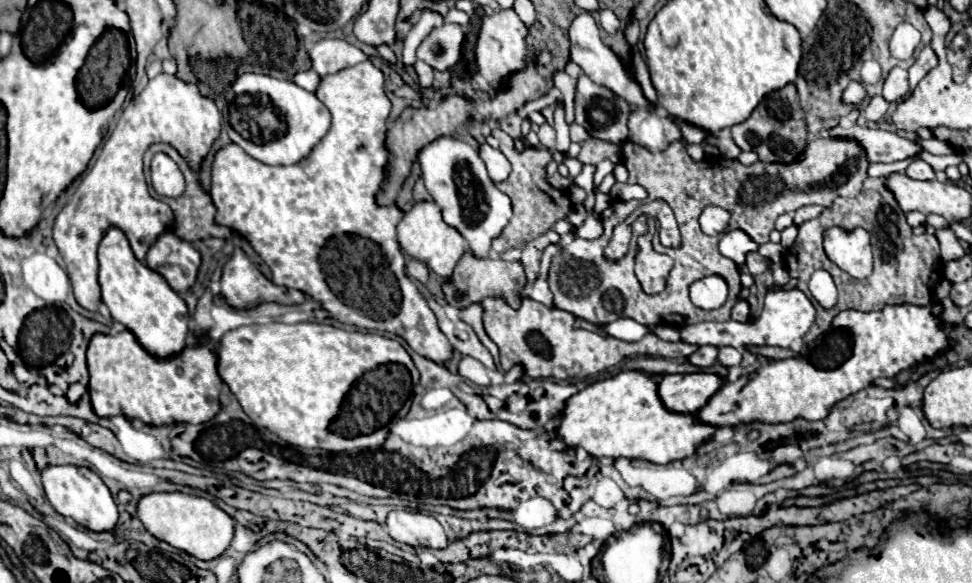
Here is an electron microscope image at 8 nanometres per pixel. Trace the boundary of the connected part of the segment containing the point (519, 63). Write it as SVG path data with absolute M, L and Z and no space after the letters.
M512 9L498 11L482 19L482 27L476 43L476 63L478 63L478 71L484 73L484 79L494 91L502 91L510 75L526 69L526 63L528 63L526 35L528 35L528 29Z

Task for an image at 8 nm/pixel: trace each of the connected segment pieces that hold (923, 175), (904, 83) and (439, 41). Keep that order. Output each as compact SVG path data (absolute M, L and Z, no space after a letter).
M916 159L916 161L912 161L912 163L906 167L906 175L912 177L912 179L928 181L928 179L934 179L934 169L932 169L928 163Z
M894 67L890 73L888 73L888 77L886 77L886 81L884 81L884 93L882 93L882 97L886 99L886 101L900 101L906 93L908 93L908 71L906 69L900 69L900 67Z
M456 23L434 27L432 33L416 49L416 57L436 71L448 71L460 59L464 29Z

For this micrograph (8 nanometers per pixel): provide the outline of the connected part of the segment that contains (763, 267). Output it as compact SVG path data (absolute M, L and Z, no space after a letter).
M758 252L748 253L748 255L746 255L745 265L752 275L760 275L760 273L769 270L768 259L762 257Z

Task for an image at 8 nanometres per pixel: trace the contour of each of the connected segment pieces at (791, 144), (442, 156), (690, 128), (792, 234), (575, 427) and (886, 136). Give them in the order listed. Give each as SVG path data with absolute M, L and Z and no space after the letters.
M792 87L778 89L764 97L760 105L754 109L754 113L744 121L732 127L732 139L742 151L754 151L760 161L764 163L792 163L800 153L804 151L804 145L808 143L808 131L806 131L806 117L798 103L798 95L792 93Z
M444 135L418 151L418 163L428 193L442 209L444 223L454 227L466 239L468 251L474 257L490 257L490 245L510 221L512 205L508 195L498 191L488 177L486 165L478 151L460 139Z
M680 121L678 125L680 125L680 129L684 131L686 143L702 143L702 141L704 141L704 137L708 135L706 131L702 131L702 129L694 127L694 125L688 125L688 123L684 123L684 121Z
M791 225L781 232L780 243L784 247L786 253L788 253L788 249L790 249L790 247L796 243L796 239L798 239L798 227L802 227L802 225Z
M624 371L614 377L596 381L572 395L560 411L560 425L554 435L568 449L584 447L588 455L646 459L652 463L670 463L694 455L694 449L716 429L698 423L692 415L670 413L656 391L656 383L646 373Z
M834 127L830 131L832 137L848 137L856 139L868 153L868 159L872 163L894 163L902 161L908 157L916 157L922 147L916 141L904 139L896 133L882 131L882 129L870 129L870 127L852 127L852 129L842 129Z

